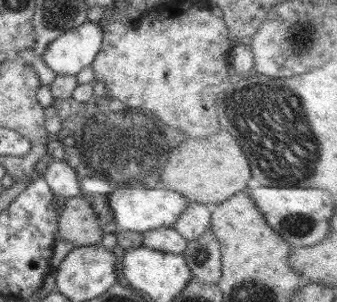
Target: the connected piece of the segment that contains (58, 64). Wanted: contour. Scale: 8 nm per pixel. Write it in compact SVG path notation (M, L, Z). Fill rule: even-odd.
M87 20L52 41L40 56L57 75L77 75L96 59L102 41L103 28Z

